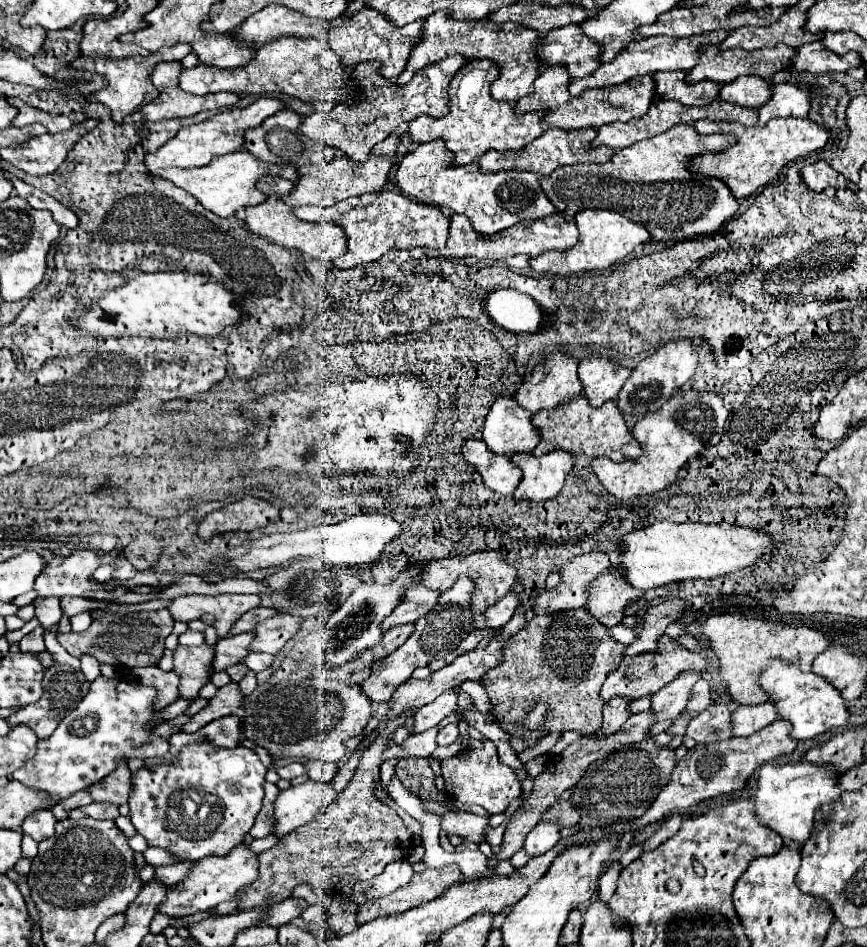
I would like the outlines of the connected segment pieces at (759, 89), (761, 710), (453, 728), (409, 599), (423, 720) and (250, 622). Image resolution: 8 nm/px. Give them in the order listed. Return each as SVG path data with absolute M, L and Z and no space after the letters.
M739 76L721 88L719 98L723 102L759 108L771 98L771 84L759 76Z
M771 702L759 706L739 706L731 716L733 736L751 736L753 732L771 724L777 716L777 710Z
M453 722L453 724L447 724L445 728L439 730L439 734L437 734L437 744L439 744L439 746L449 746L449 744L455 742L457 738L459 738L459 728L457 728L457 722Z
M415 586L415 590L407 590L407 594L403 594L403 602L389 614L387 620L383 620L381 630L385 632L399 624L417 622L419 618L423 618L433 610L433 606L437 604L437 598L439 598L439 592L427 590L423 586Z
M453 688L449 692L443 692L431 704L417 710L413 716L413 734L425 732L425 730L437 726L445 716L449 716L457 706L457 692L461 692L461 688Z
M259 606L259 608L255 608L255 610L243 614L243 616L231 626L231 630L229 630L227 636L235 636L237 632L239 632L239 634L241 634L241 632L251 632L251 630L255 628L255 624L259 624L261 620L273 616L275 612L277 612L277 610L273 610L273 608L263 608L263 606Z

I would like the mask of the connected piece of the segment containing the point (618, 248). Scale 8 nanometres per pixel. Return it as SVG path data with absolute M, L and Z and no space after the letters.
M589 208L577 214L577 230L579 230L579 240L573 248L565 250L565 254L541 254L539 258L531 258L529 260L531 268L535 272L551 272L551 274L575 274L575 272L587 272L587 270L603 270L619 262L621 258L627 258L637 248L637 244L643 244L651 238L645 226L631 222L619 212L597 210L597 208Z

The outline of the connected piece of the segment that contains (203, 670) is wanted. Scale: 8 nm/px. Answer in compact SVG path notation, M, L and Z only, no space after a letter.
M179 646L173 654L173 670L179 674L179 698L195 700L203 684L209 682L213 648L203 646Z

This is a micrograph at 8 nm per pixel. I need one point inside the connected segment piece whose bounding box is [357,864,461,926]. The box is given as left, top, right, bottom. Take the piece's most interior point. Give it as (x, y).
(432, 883)

